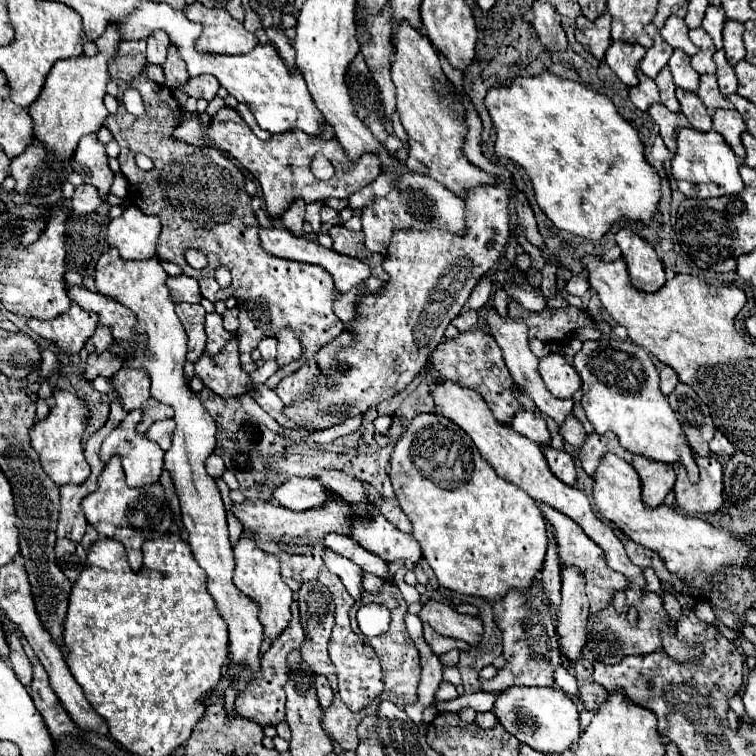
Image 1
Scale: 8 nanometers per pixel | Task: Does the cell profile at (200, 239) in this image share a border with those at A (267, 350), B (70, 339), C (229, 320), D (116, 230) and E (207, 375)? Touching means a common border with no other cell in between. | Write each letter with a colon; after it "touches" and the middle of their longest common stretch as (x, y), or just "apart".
A: touches (264, 337)
B: apart
C: touches (238, 319)
D: touches (153, 215)
E: touches (239, 355)

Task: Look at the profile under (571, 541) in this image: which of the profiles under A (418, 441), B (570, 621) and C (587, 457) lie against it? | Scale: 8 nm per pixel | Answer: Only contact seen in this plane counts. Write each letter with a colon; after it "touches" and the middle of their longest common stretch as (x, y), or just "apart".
A: touches (541, 513)
B: touches (585, 582)
C: apart

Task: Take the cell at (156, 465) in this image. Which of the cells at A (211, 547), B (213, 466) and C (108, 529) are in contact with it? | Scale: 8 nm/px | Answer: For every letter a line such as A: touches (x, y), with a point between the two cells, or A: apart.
A: touches (163, 459)
B: apart
C: touches (136, 486)

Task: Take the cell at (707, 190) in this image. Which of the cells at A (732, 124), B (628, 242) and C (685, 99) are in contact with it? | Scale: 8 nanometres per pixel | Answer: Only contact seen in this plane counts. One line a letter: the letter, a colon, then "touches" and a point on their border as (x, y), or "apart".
A: touches (728, 144)
B: apart
C: touches (699, 130)

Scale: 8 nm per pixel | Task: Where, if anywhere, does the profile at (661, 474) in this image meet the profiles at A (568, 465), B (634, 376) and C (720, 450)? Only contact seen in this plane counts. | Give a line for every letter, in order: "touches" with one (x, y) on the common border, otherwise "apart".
A: apart
B: touches (653, 459)
C: apart

